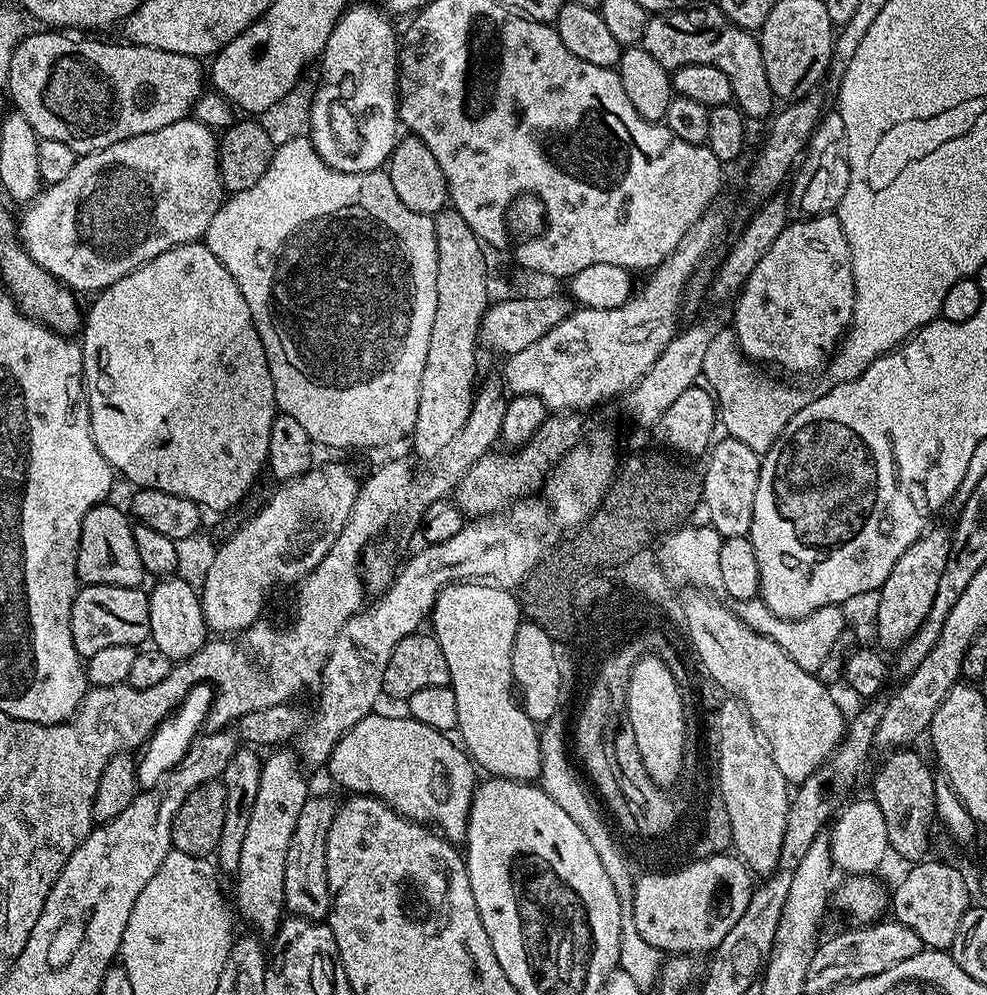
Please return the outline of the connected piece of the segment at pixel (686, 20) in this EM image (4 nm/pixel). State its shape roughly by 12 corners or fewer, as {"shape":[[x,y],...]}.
{"shape":[[715,3],[649,15],[669,70],[718,66],[749,121],[773,115],[759,39]]}

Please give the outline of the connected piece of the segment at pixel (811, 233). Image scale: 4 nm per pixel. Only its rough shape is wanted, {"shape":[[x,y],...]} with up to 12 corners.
{"shape":[[835,214],[786,224],[735,299],[741,353],[827,365],[856,297]]}

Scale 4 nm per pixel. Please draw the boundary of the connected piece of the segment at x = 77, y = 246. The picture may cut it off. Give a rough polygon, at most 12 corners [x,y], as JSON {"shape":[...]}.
{"shape":[[185,118],[81,155],[20,243],[73,292],[204,237],[217,133]]}

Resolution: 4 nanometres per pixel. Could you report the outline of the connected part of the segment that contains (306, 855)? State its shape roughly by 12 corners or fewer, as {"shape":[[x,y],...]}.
{"shape":[[309,795],[286,850],[284,907],[332,909],[326,838],[337,801]]}

